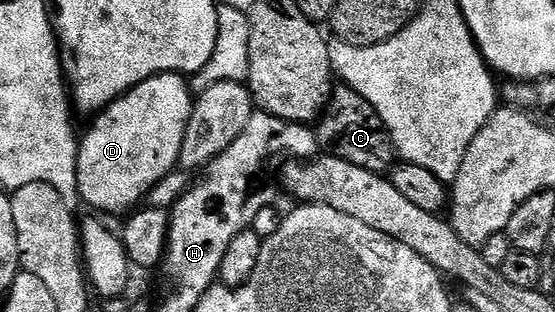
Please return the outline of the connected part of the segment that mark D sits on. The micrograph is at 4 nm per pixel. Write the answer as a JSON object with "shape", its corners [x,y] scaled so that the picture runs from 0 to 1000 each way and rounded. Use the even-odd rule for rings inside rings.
{"shape":[[[290,234],[173,365],[175,391],[153,439],[150,426],[150,458],[139,468],[139,619],[148,647],[189,683],[245,673],[272,609],[321,538],[350,333],[350,301],[328,237]]]}

